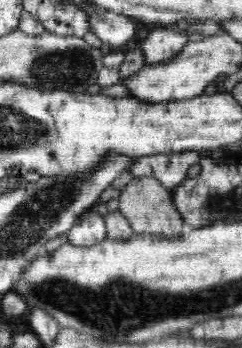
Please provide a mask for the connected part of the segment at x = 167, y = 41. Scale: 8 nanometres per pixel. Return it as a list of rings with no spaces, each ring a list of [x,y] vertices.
[[[160,27],[151,31],[141,47],[145,58],[144,66],[153,66],[177,56],[189,43],[189,37],[176,27]]]

